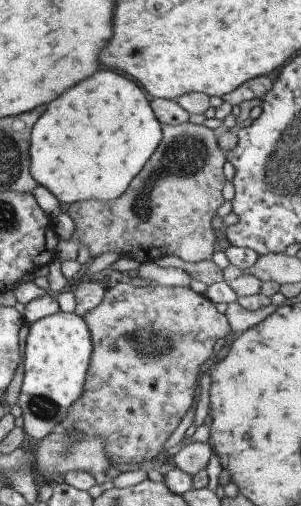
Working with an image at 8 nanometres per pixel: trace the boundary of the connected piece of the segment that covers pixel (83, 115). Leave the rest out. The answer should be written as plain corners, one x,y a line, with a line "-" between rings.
103,69
47,107
47,113
39,119
31,137
31,175
35,175
35,181
57,197
59,203
67,203
69,207
85,201
119,201
143,173
147,161
159,153
159,145
163,145
163,121
155,109
151,109
145,91
127,75

